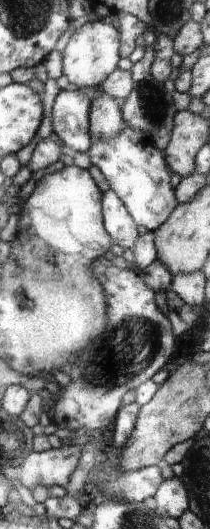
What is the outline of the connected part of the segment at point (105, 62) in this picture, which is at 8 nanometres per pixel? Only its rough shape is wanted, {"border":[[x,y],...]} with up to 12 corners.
{"border":[[103,20],[73,34],[60,70],[97,90],[119,68],[121,32]]}

